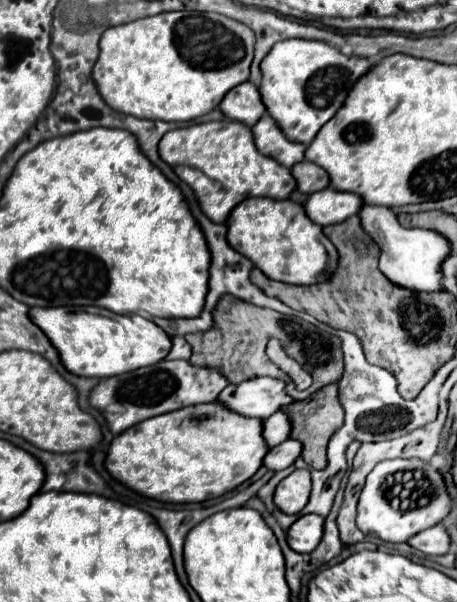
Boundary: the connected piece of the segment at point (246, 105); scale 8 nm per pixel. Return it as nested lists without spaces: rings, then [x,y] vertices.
[[[245,82],[245,84],[239,84],[237,88],[227,92],[225,100],[221,102],[221,112],[227,118],[233,118],[247,126],[253,126],[259,122],[259,118],[267,110],[261,100],[259,88],[253,82]]]

